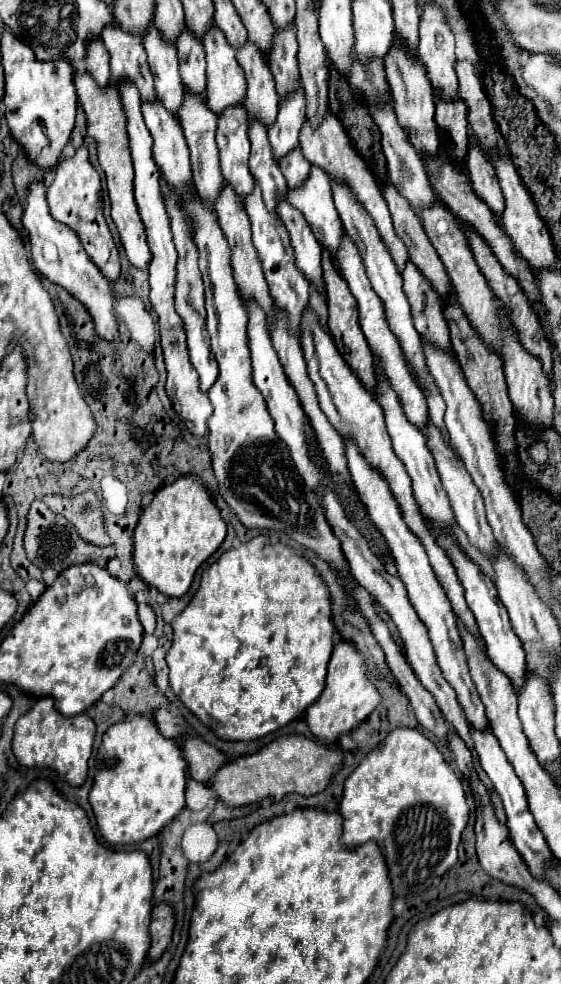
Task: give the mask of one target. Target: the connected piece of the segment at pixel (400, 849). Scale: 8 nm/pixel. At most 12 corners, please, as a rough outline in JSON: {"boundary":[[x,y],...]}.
{"boundary":[[416,729],[346,779],[342,843],[374,839],[396,897],[456,863],[468,805]]}

